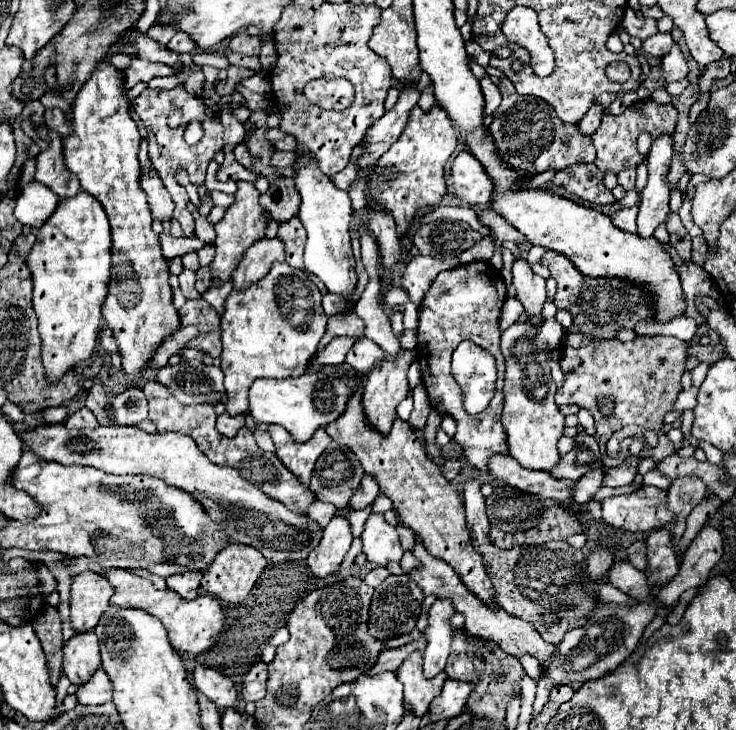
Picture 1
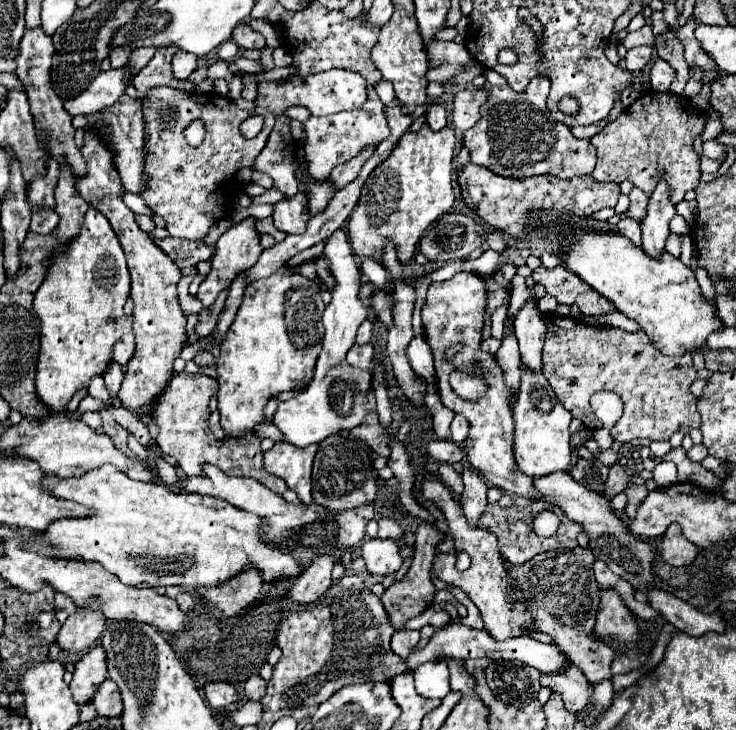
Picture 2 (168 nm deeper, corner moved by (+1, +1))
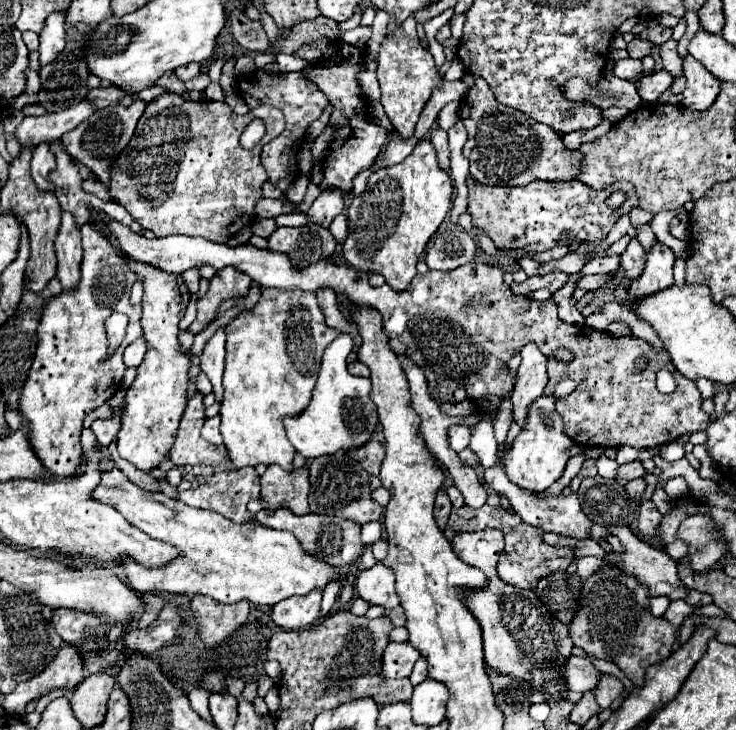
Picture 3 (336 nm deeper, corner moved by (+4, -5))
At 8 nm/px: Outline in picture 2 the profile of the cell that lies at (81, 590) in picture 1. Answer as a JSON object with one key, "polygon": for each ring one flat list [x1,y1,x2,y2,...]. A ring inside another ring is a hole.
{"polygon":[[77,608,57,634,57,646,65,652,79,654,89,650,105,630,105,616,93,608]]}

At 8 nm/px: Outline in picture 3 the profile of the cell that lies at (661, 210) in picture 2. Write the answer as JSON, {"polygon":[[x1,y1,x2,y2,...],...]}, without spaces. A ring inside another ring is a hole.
{"polygon":[[656,242,654,246,650,246,646,252,644,270,640,278,636,278,630,286,632,298,642,298,650,292,658,292,660,288,668,288,670,284,674,284,672,266,674,266,674,252,666,244]]}

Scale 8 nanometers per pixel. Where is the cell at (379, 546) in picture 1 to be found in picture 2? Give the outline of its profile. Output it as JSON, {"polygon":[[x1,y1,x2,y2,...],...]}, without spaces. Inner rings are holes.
{"polygon":[[371,538,369,542,361,546,361,552,363,552,369,574,373,576,385,578,389,574,395,574,403,564,403,558,399,556,399,546,395,540]]}

